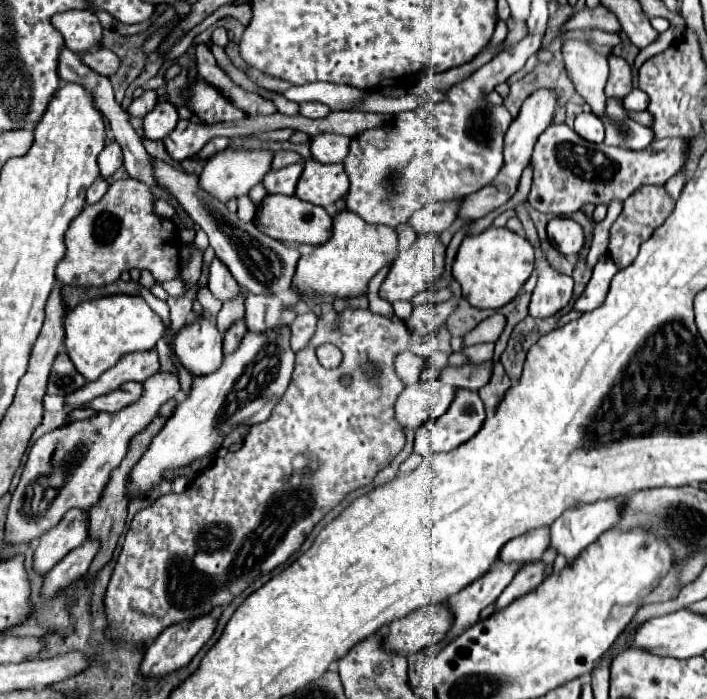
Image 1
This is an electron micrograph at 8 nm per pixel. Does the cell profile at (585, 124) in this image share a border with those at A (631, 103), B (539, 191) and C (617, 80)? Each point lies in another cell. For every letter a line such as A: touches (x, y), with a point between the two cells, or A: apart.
A: apart
B: touches (586, 138)
C: apart

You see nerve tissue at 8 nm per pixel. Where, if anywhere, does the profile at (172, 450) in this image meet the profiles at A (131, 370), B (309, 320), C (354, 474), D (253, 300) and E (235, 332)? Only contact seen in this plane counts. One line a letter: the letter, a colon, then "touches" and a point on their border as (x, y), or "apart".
A: apart
B: touches (290, 334)
C: touches (278, 400)
D: touches (268, 328)
E: touches (238, 344)

